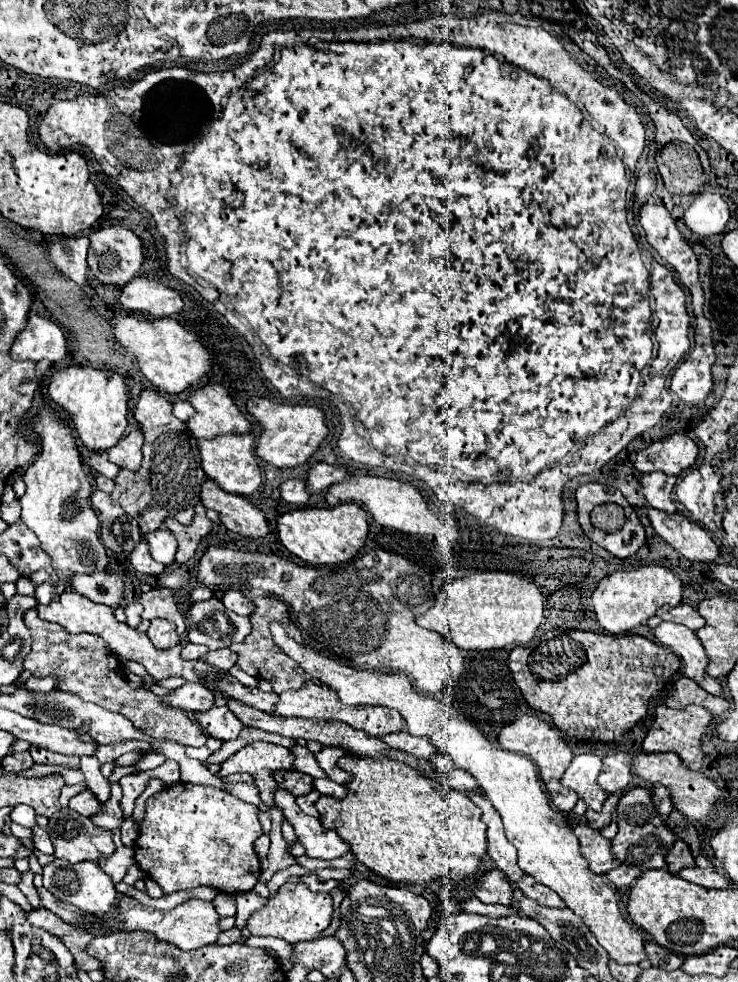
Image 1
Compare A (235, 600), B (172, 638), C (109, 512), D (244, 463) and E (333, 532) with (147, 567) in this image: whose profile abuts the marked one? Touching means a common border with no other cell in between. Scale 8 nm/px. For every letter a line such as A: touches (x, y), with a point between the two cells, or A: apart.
A: apart
B: apart
C: touches (134, 548)
D: apart
E: apart

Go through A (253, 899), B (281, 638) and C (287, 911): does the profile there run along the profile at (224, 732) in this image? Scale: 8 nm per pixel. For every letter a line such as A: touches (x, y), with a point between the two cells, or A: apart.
A: apart
B: apart
C: apart

